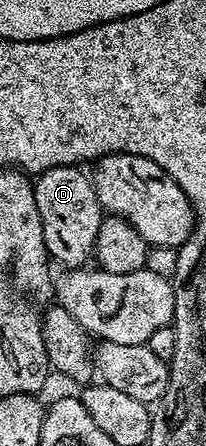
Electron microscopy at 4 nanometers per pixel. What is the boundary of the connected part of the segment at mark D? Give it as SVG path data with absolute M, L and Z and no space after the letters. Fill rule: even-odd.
M69 164L46 166L33 181L36 206L44 226L44 242L49 255L62 266L82 266L91 259L96 234L100 230L104 213L93 179L81 172L81 167Z

